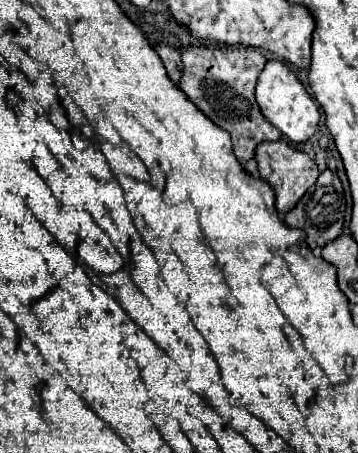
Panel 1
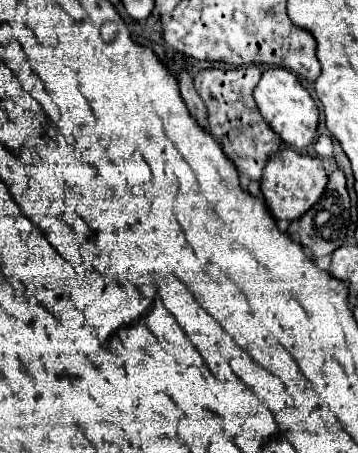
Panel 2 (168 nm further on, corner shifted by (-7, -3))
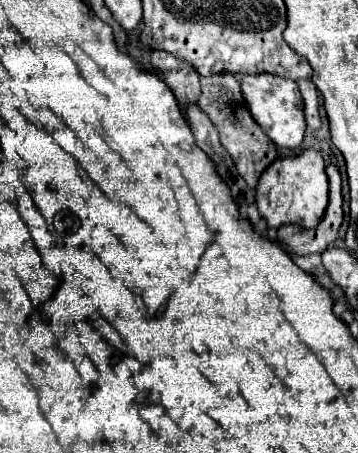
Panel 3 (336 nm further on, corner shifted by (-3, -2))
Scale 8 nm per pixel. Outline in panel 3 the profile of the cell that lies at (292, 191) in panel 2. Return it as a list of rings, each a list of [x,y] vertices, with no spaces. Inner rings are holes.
[[[303,150],[297,156],[277,158],[259,178],[257,184],[257,208],[267,220],[269,228],[283,224],[297,224],[313,228],[319,224],[329,200],[329,184],[325,174],[323,156],[317,150]]]

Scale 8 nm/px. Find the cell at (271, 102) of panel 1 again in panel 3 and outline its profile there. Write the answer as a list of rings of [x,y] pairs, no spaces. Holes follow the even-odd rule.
[[[243,76],[241,78],[243,98],[247,102],[247,108],[253,116],[253,120],[267,132],[267,136],[281,148],[299,148],[305,136],[305,116],[303,116],[303,98],[299,94],[299,88],[293,80],[281,78],[281,76]]]

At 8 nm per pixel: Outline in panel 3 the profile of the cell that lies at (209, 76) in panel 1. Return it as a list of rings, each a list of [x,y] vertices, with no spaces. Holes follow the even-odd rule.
[[[221,72],[221,74],[209,76],[209,78],[201,78],[199,106],[201,106],[203,112],[209,114],[211,122],[215,124],[215,128],[219,132],[221,146],[231,154],[239,176],[247,184],[257,186],[257,180],[259,180],[261,172],[277,158],[277,148],[269,140],[269,136],[259,128],[259,124],[251,118],[251,112],[247,110],[247,104],[241,96],[239,80],[229,72]]]

